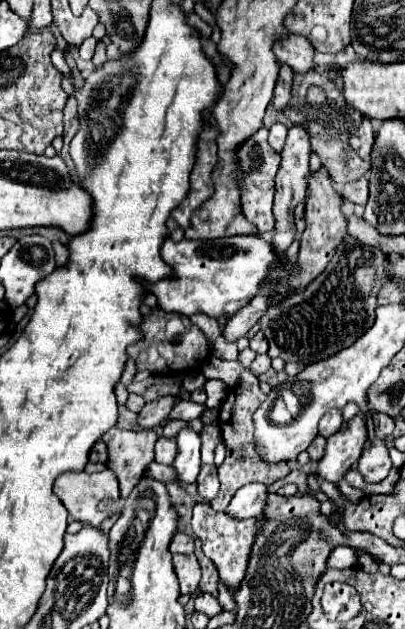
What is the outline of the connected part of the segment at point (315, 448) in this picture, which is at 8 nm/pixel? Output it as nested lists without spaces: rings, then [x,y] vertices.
[[[318,435],[318,437],[310,443],[310,447],[308,447],[310,459],[312,459],[312,461],[320,461],[320,459],[322,459],[322,453],[324,453],[324,447],[326,447],[326,439]]]

